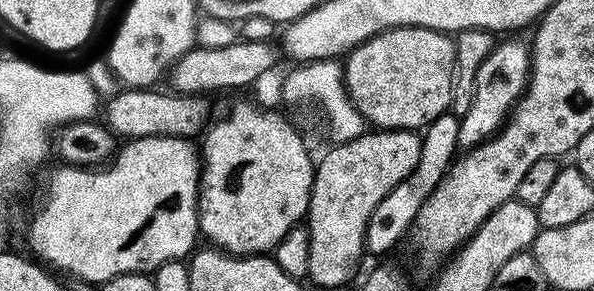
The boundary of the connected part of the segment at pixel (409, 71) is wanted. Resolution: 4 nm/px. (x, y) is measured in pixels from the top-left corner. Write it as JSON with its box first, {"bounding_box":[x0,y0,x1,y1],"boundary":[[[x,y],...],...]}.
{"bounding_box":[343,27,455,131],"boundary":[[[392,27],[355,47],[343,63],[344,85],[352,104],[372,128],[384,131],[426,129],[437,117],[448,114],[455,90],[455,44],[450,34],[428,27]]]}

